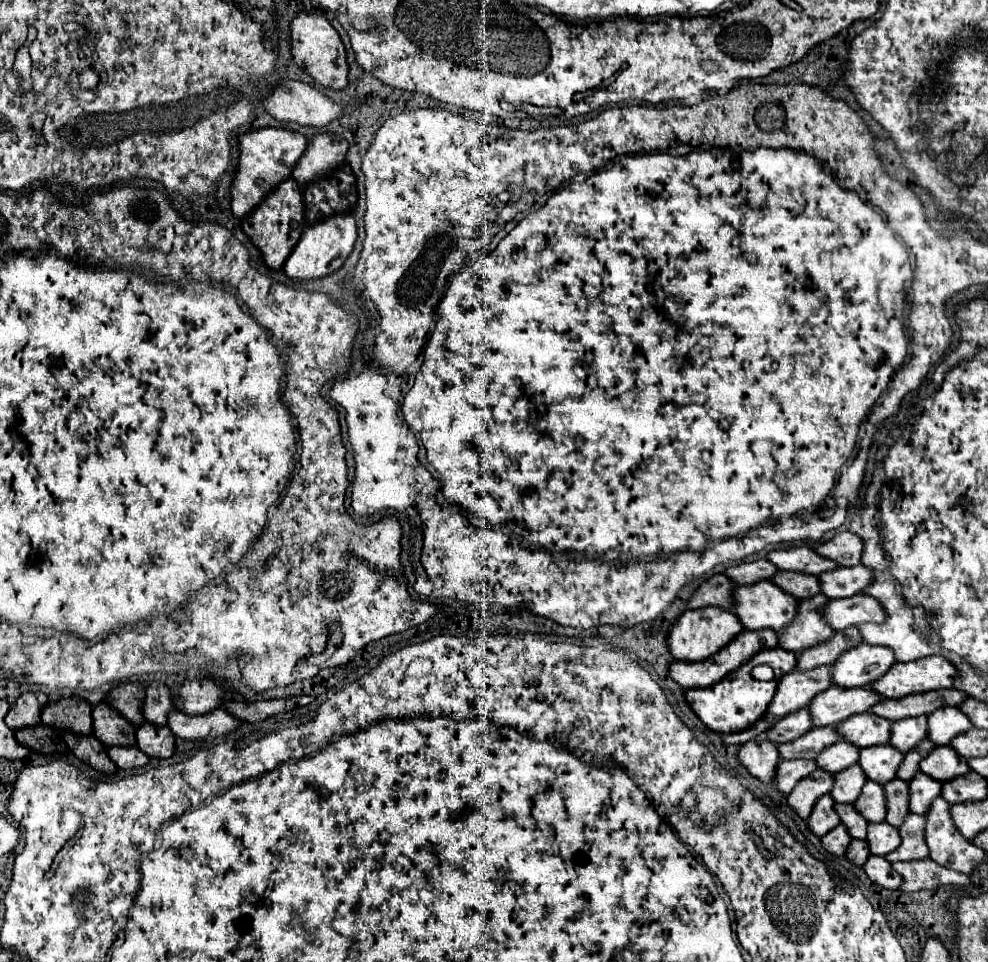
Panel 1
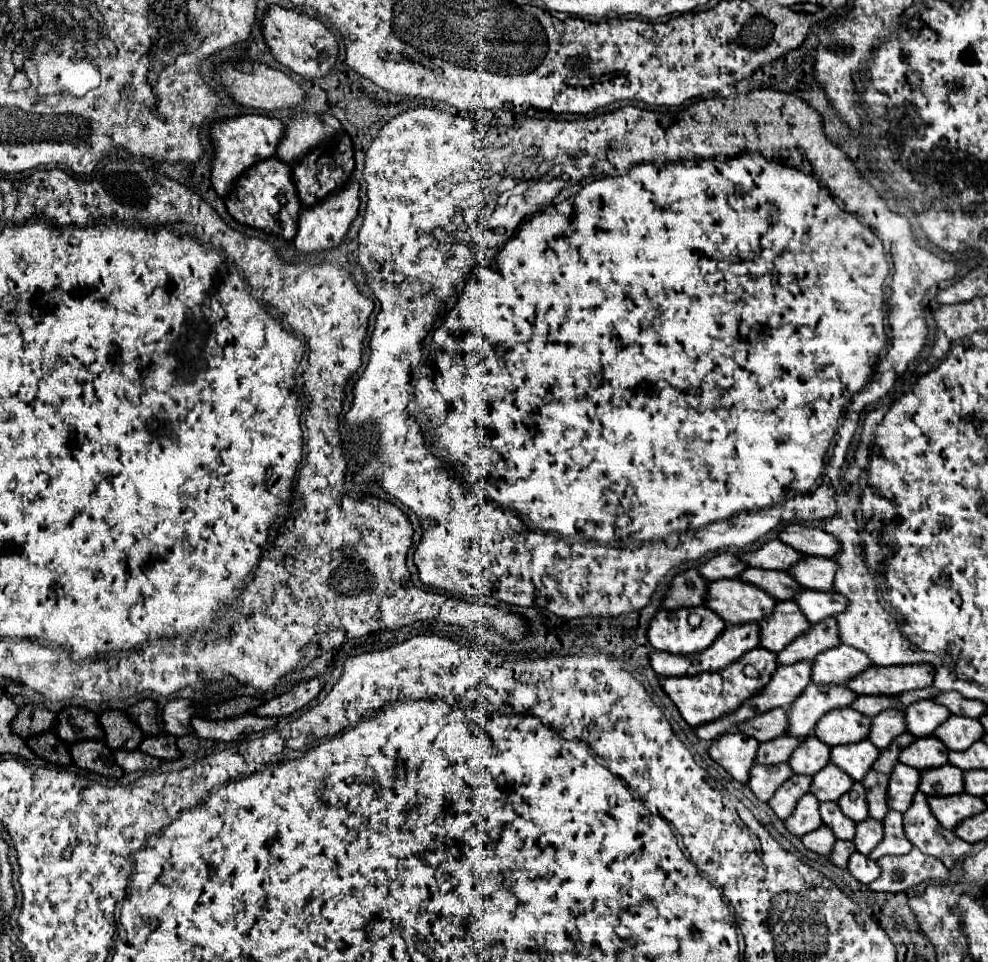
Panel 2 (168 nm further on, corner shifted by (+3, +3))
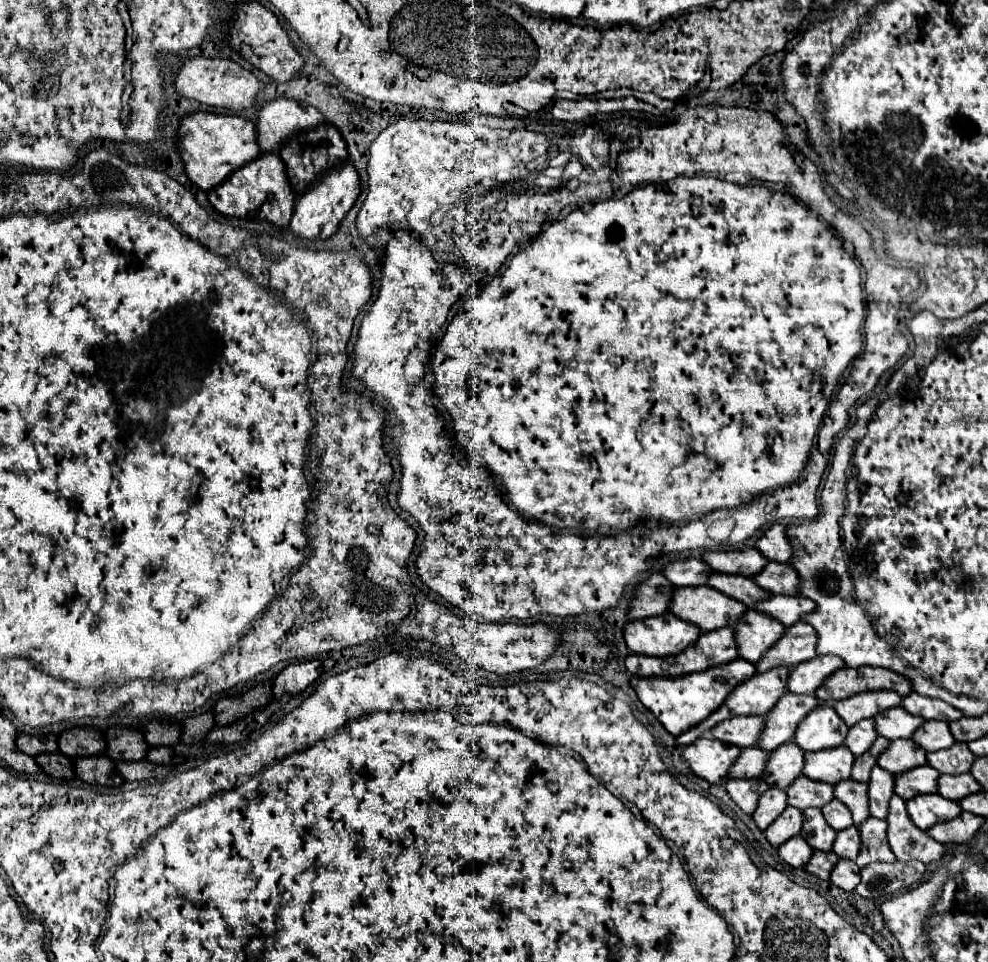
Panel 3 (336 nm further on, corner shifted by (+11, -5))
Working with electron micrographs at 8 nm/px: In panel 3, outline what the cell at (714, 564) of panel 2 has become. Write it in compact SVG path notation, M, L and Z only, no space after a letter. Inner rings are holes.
M685 559L669 563L663 573L677 587L687 587L687 585L705 585L713 575L713 569L701 559Z

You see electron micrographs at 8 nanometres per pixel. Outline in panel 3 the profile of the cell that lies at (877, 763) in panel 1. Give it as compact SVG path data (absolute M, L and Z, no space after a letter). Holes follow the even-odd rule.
M835 747L815 753L805 753L805 771L809 779L825 781L831 785L837 785L839 781L851 779L851 767L853 767L853 753L847 747Z

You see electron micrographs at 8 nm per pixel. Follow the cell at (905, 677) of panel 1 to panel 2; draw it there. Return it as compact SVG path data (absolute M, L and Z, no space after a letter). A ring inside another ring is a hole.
M891 665L869 667L861 675L849 679L849 687L857 695L901 695L903 691L931 687L935 669L931 665Z

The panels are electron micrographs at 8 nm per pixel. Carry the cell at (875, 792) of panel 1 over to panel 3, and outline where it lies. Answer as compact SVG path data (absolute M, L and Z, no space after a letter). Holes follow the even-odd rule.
M833 799L831 803L827 803L823 809L823 817L825 821L835 829L835 831L843 831L847 827L853 825L851 819L851 811L845 807L845 803L841 803L839 799Z

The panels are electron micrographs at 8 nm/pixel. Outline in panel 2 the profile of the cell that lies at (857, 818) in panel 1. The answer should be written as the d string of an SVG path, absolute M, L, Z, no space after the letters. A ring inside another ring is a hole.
M821 803L819 805L819 813L821 813L823 823L833 831L833 835L837 839L843 839L843 841L851 841L853 839L855 823L841 813L837 803Z

